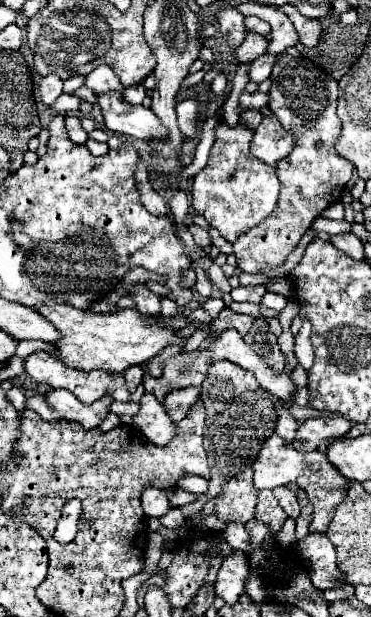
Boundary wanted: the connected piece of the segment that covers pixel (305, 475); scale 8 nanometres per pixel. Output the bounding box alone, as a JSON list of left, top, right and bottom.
[252,435,348,533]

